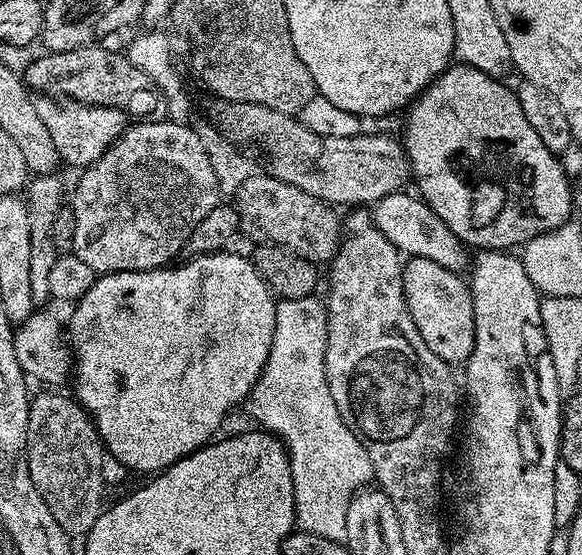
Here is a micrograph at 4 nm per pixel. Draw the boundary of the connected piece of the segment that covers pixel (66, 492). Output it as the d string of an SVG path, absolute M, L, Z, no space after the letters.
M55 390L35 395L30 399L29 426L26 428L26 454L24 460L29 466L29 476L33 486L44 499L57 524L70 536L87 535L103 509L101 492L105 485L101 476L101 460L105 453L102 440L91 421L91 417L82 408L78 409L78 401L70 395L57 394Z

